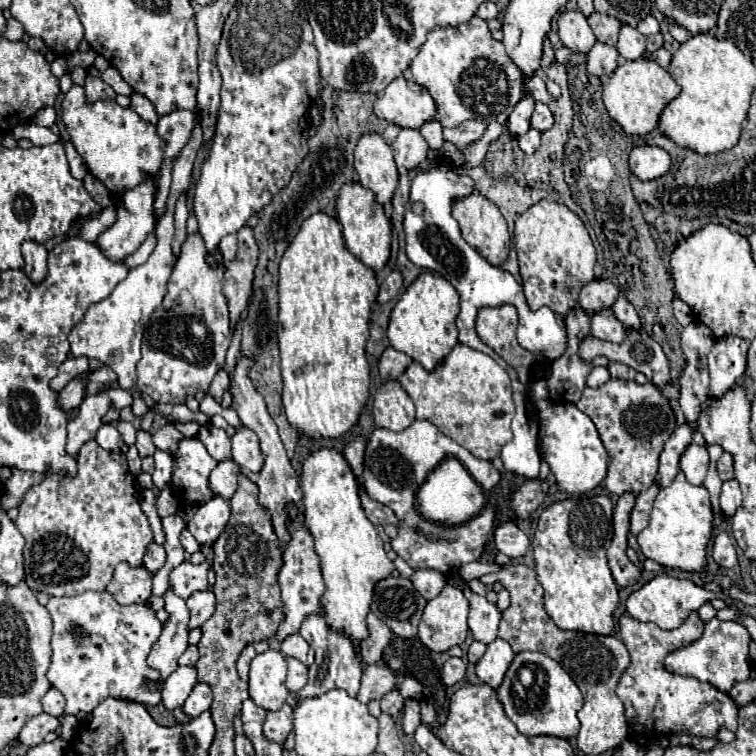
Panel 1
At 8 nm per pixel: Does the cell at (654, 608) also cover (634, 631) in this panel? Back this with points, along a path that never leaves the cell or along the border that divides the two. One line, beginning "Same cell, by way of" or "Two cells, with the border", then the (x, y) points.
Two cells, with the border (627, 613), (634, 620), (638, 620), (638, 622), (653, 622), (662, 630), (675, 630), (684, 624), (692, 612), (697, 612)

